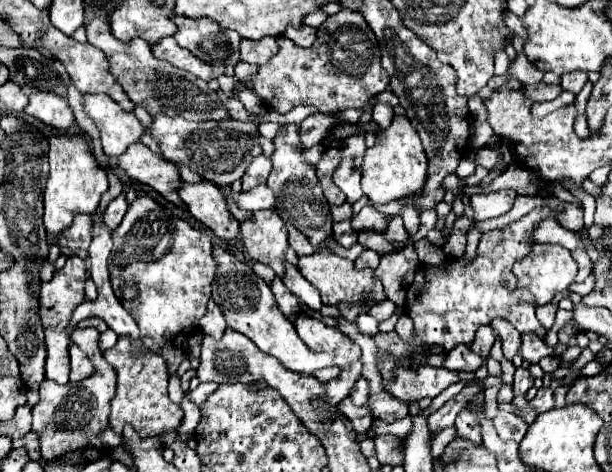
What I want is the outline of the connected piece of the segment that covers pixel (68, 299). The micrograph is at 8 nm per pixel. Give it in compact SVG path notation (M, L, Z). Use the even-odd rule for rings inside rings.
M69 259L65 263L65 267L61 271L55 271L53 279L41 285L41 325L45 334L45 349L47 349L47 359L45 359L45 377L65 385L69 383L70 360L69 346L71 345L70 336L67 335L65 329L71 317L71 311L83 301L83 285L85 285L85 263L83 259Z

